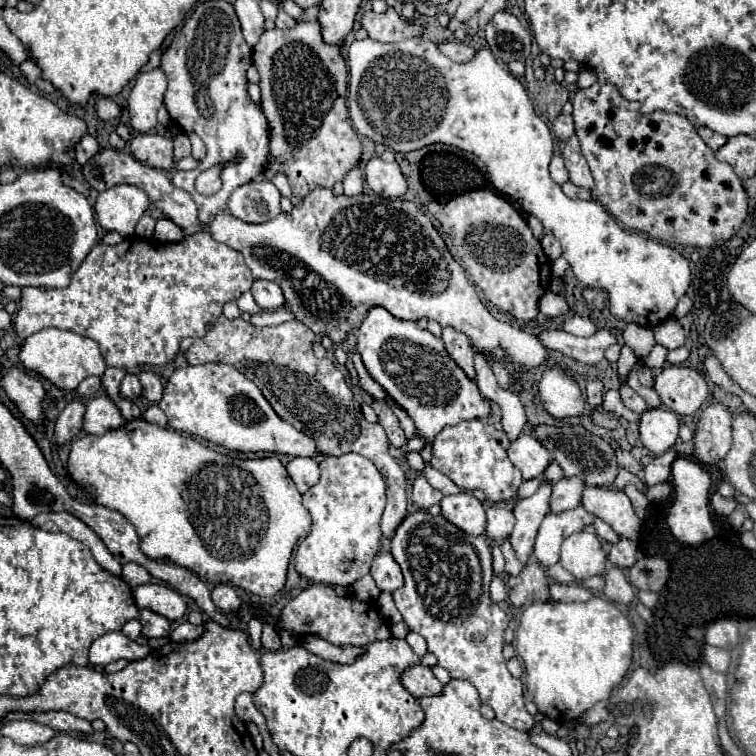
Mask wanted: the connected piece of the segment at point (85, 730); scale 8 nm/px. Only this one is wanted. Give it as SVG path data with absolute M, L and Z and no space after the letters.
M12 712L8 714L6 722L8 720L16 720L16 718L34 718L36 722L42 722L54 730L60 730L60 732L78 732L78 734L84 734L84 736L90 736L94 734L94 728L88 720L82 720L78 716L72 716L68 712L44 712L44 714L22 714L22 712Z

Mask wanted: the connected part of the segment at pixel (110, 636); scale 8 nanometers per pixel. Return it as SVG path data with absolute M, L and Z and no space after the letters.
M108 632L96 638L94 644L90 646L90 664L106 666L120 658L126 658L132 662L132 660L146 658L150 650L152 648L148 644L138 644L130 640L124 632Z

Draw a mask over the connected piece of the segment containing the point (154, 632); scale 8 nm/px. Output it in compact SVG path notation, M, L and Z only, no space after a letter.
M140 610L140 622L142 636L146 638L164 638L170 632L170 622L152 610Z

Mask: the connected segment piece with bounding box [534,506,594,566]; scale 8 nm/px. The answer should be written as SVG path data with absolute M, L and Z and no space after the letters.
M582 506L560 512L560 514L546 514L542 520L542 526L536 536L534 544L534 556L542 566L552 566L560 558L560 546L564 538L568 538L574 532L582 532L584 528L592 526L594 516L586 512Z

